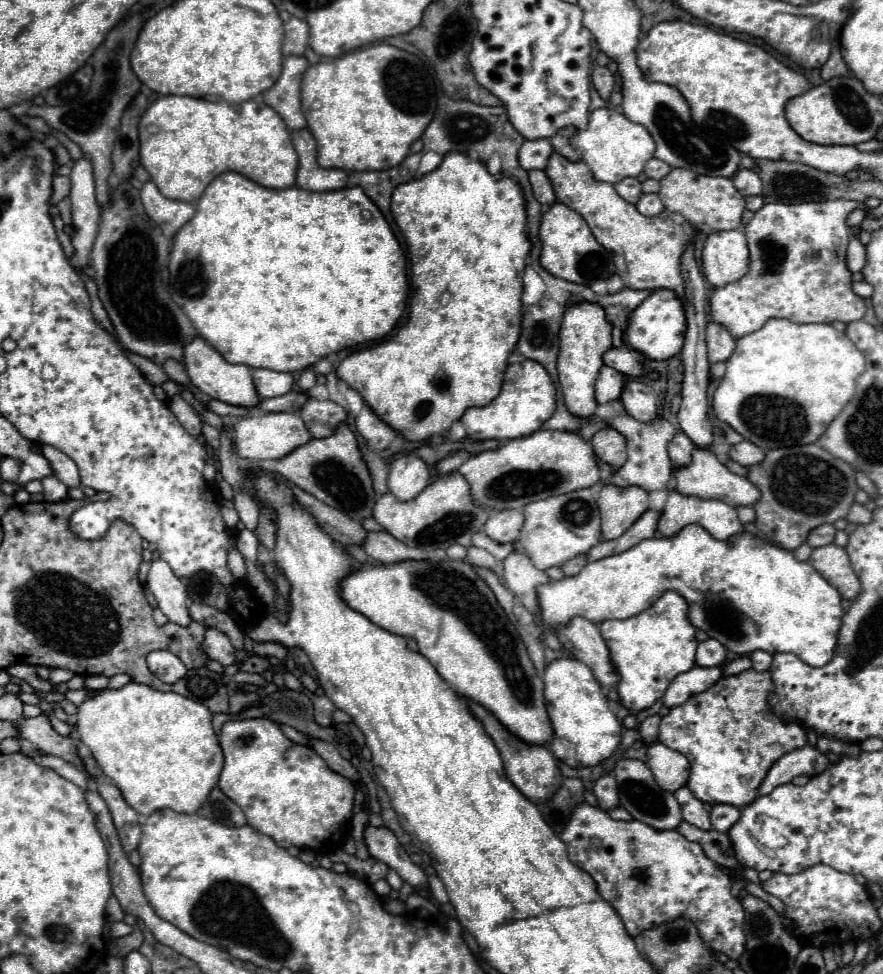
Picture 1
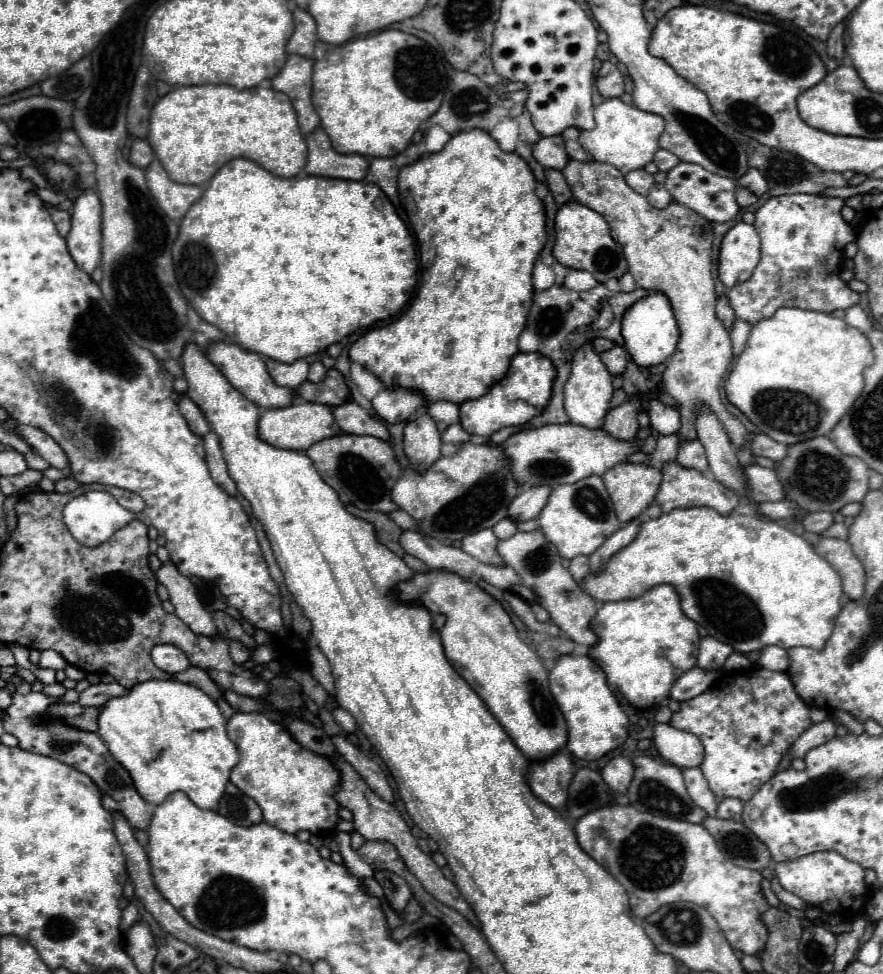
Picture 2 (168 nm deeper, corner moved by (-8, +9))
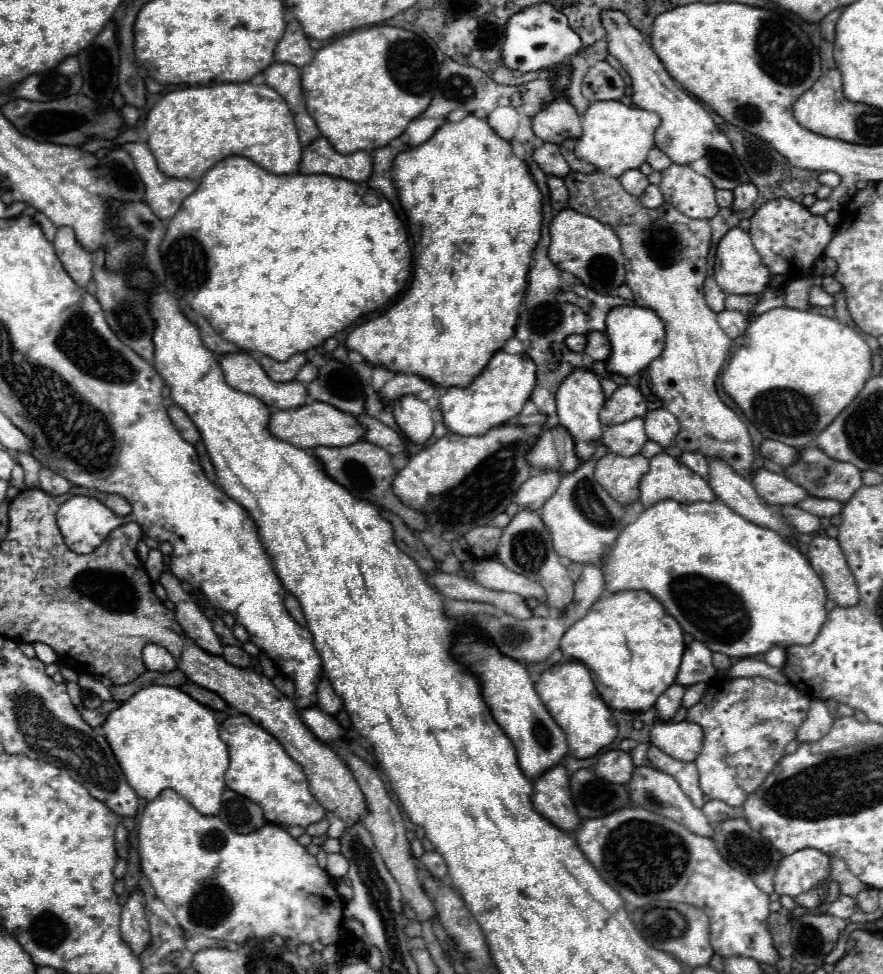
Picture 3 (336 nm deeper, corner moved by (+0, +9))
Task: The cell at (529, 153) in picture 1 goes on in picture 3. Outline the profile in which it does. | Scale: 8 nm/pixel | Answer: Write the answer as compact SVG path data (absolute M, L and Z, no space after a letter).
M544 142L540 148L534 150L534 162L548 174L548 176L560 176L564 178L570 172L570 166L560 154L558 144Z

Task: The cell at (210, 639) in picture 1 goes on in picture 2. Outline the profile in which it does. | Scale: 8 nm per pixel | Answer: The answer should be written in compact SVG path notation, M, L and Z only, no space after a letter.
M230 642L230 656L236 664L244 664L250 658L250 650L240 642Z

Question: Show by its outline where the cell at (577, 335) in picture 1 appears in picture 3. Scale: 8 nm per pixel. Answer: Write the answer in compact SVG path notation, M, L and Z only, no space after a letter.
M574 368L556 392L556 406L558 406L560 424L564 428L568 428L568 432L574 436L576 446L578 446L576 454L582 462L592 458L592 454L594 454L594 450L586 450L586 446L590 442L598 440L600 434L602 434L602 424L598 420L598 412L600 412L602 404L604 404L604 392L602 392L602 386L600 386L600 378L588 368Z

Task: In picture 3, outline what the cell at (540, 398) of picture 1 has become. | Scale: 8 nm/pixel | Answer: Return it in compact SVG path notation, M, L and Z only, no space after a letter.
M500 350L468 388L448 388L442 392L440 408L444 414L444 424L454 434L486 434L490 428L508 424L512 418L516 418L524 404L530 400L534 386L536 364L532 358L528 358L528 354L508 354Z

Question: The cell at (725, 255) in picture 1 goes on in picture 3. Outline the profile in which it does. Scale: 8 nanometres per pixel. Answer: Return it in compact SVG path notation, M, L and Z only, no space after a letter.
M742 228L728 230L716 250L716 264L714 264L714 280L726 294L756 294L770 286L768 268L762 264L758 252L752 246L750 234Z

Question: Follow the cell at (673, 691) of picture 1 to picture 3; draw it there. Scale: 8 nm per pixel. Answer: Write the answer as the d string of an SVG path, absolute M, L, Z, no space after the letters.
M672 684L658 700L656 700L656 710L658 710L658 716L662 720L670 720L676 710L680 708L680 702L682 702L682 696L686 692L686 686L680 686L680 684Z

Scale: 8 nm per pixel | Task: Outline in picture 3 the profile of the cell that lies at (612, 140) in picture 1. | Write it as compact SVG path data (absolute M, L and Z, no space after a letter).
M610 100L610 102L594 102L586 110L586 114L582 116L582 130L584 132L576 140L574 154L576 154L576 158L594 164L604 174L612 174L614 178L618 178L626 170L640 168L646 162L646 156L648 156L650 148L654 146L654 130L658 128L658 124L660 124L660 118L654 112L648 112L648 110L642 110L642 108L636 108L636 106L626 106L626 104L614 102L614 100Z

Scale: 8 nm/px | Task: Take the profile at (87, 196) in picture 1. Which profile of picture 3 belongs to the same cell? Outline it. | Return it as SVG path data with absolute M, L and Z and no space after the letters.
M64 226L58 228L54 250L64 264L64 270L72 276L72 280L86 288L86 284L93 279L93 252L88 252L80 242L76 240L76 234L72 228Z

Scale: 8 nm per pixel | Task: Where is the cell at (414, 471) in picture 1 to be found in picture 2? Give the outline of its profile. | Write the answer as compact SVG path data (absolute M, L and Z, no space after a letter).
M428 412L404 426L404 452L416 470L426 470L436 458L440 458L440 430Z

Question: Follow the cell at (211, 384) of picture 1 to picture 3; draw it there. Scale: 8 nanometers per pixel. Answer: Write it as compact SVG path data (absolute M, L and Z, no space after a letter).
M230 352L230 354L222 354L218 356L218 362L220 362L220 368L224 372L224 378L226 382L234 388L234 390L240 390L244 394L252 394L256 396L258 400L262 400L268 408L274 408L274 410L288 410L288 408L298 408L306 402L306 386L292 380L292 382L272 382L268 378L268 374L262 370L262 366L246 352Z

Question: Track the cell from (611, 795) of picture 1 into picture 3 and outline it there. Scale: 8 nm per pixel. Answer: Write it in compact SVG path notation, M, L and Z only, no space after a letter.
M622 750L604 752L598 758L594 768L598 778L604 778L606 782L612 782L612 784L626 784L628 778L632 776L632 770L634 770L632 758L628 752L622 752Z

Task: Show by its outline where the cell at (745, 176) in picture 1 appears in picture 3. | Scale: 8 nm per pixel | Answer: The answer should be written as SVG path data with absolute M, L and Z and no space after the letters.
M752 182L740 184L734 190L734 204L732 204L732 208L740 210L740 212L748 210L756 202L756 198L758 198L758 190L756 190L756 186Z

